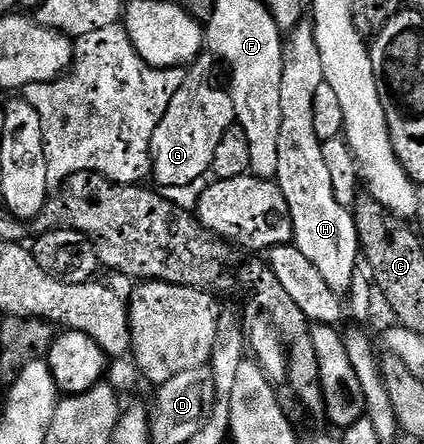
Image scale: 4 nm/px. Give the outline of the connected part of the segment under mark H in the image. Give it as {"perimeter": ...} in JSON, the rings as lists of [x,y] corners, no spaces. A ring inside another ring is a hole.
{"perimeter":[[[308,22],[297,24],[293,35],[288,36],[285,43],[285,68],[283,69],[283,85],[281,86],[281,104],[283,105],[283,125],[279,129],[279,169],[275,182],[281,187],[283,197],[287,197],[289,212],[293,218],[293,243],[319,269],[323,281],[331,285],[331,289],[338,293],[348,292],[353,278],[359,270],[359,256],[361,242],[357,236],[357,222],[353,220],[353,211],[339,205],[335,201],[335,189],[331,189],[331,176],[327,164],[323,161],[321,140],[315,133],[315,89],[324,83],[323,61],[319,57],[319,45],[315,41],[315,33]]]}

